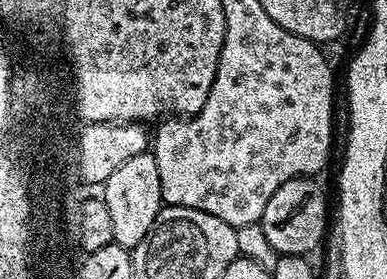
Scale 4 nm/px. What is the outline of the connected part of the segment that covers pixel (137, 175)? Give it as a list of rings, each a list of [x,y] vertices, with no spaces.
[[[146,150],[143,154],[135,154],[135,158],[127,158],[127,162],[123,162],[123,166],[105,180],[103,191],[107,211],[111,214],[113,243],[132,250],[143,242],[143,234],[151,230],[151,222],[155,222],[155,214],[159,214],[163,206],[159,166],[152,151]]]

